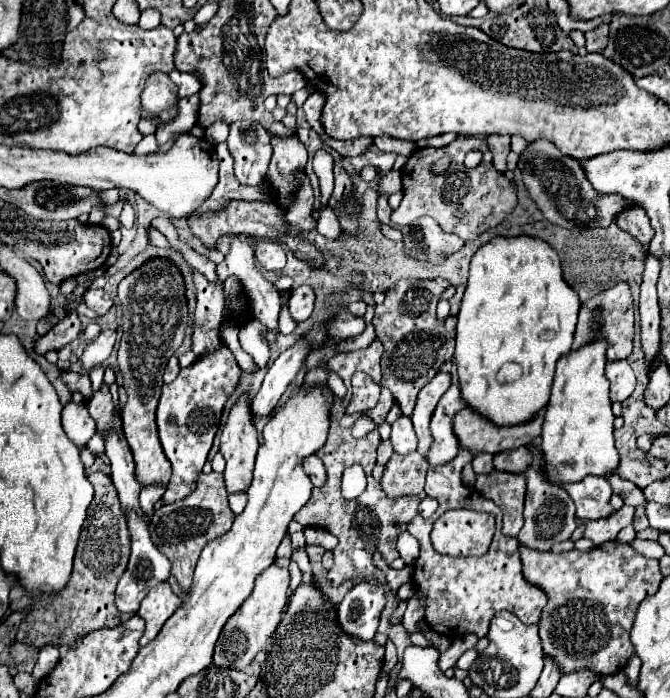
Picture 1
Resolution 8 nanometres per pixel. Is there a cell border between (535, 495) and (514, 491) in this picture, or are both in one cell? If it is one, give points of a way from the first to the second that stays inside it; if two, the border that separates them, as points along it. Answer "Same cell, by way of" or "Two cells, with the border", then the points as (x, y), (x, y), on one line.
Two cells, with the border (517, 537), (523, 526), (525, 493), (527, 490), (527, 480), (524, 473)

